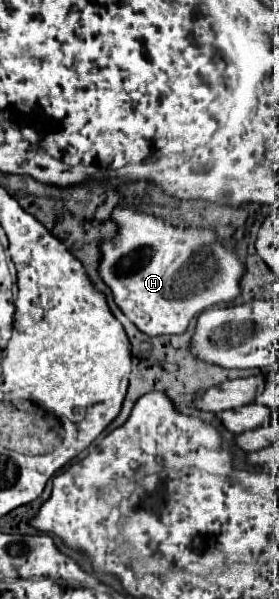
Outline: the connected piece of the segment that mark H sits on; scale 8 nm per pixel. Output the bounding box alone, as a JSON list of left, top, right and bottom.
[98,201,246,337]

